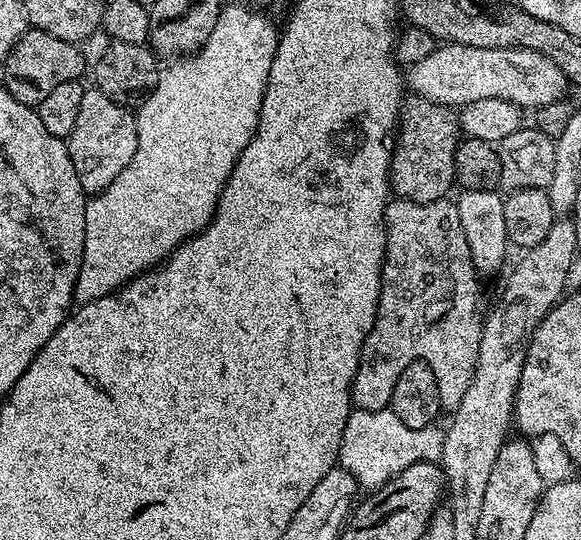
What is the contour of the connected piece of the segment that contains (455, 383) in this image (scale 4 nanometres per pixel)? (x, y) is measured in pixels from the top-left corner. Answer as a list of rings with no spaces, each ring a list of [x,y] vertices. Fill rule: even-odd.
[[[395,197],[386,203],[386,261],[382,264],[382,295],[372,332],[364,340],[360,364],[350,389],[351,403],[360,410],[385,410],[400,372],[413,362],[426,362],[436,376],[440,400],[453,412],[468,392],[478,367],[478,349],[482,336],[484,309],[478,291],[480,275],[472,264],[472,252],[460,225],[460,212],[453,201],[413,202]]]

